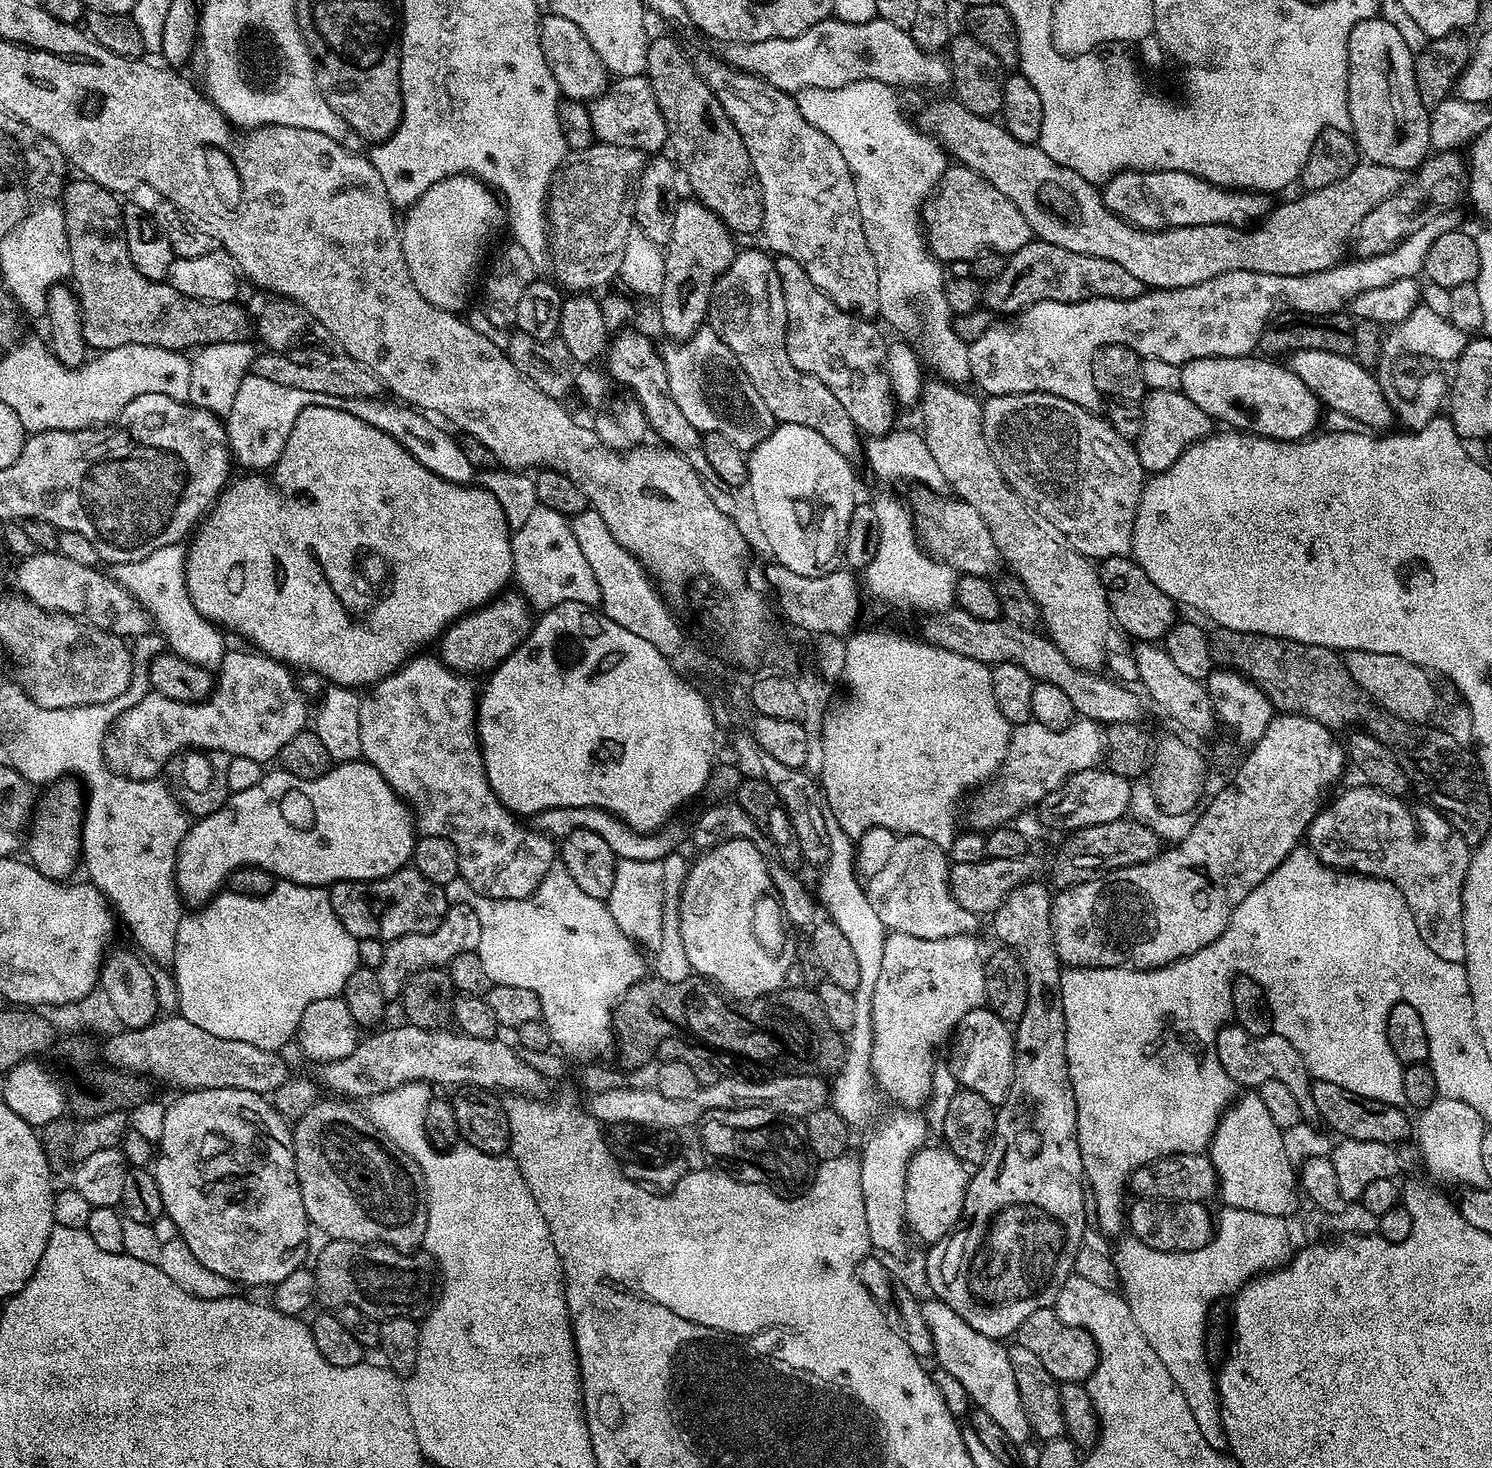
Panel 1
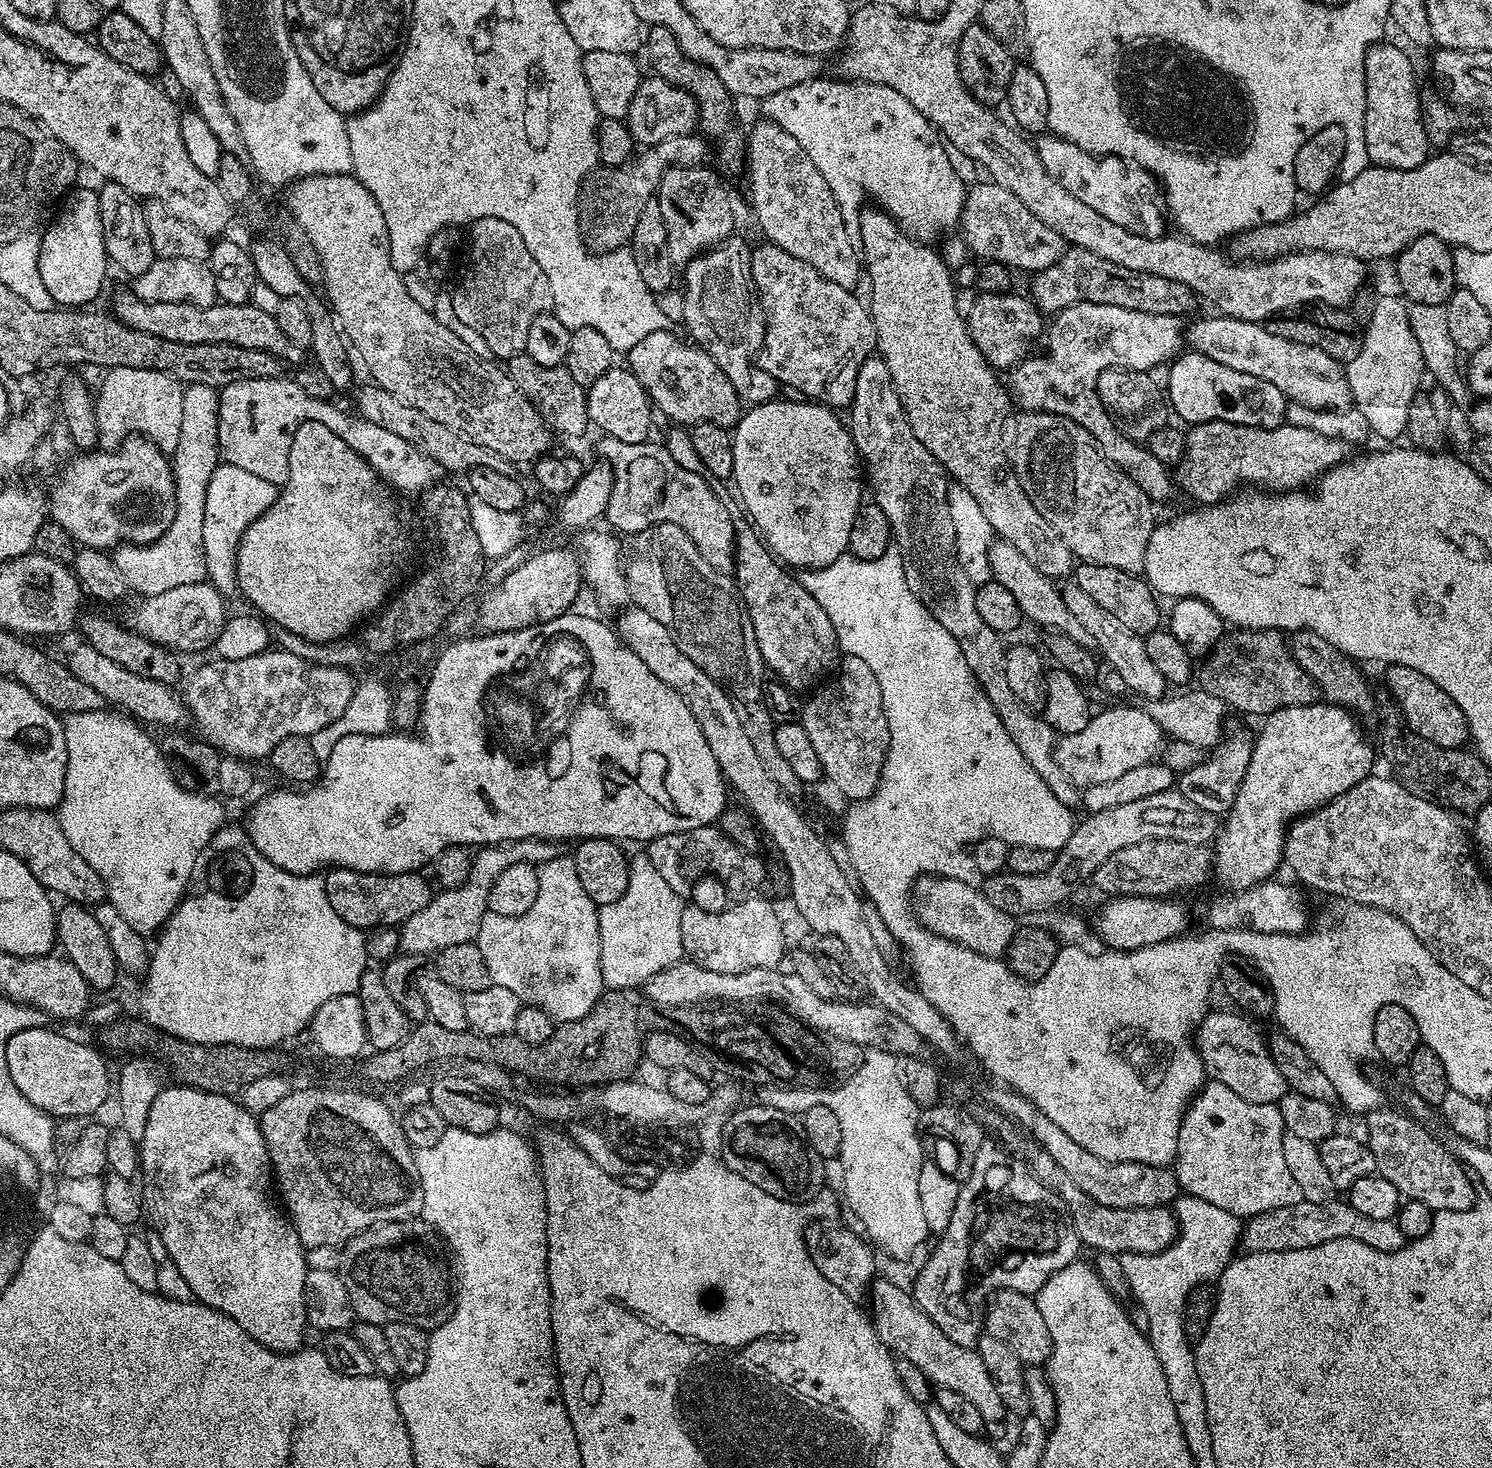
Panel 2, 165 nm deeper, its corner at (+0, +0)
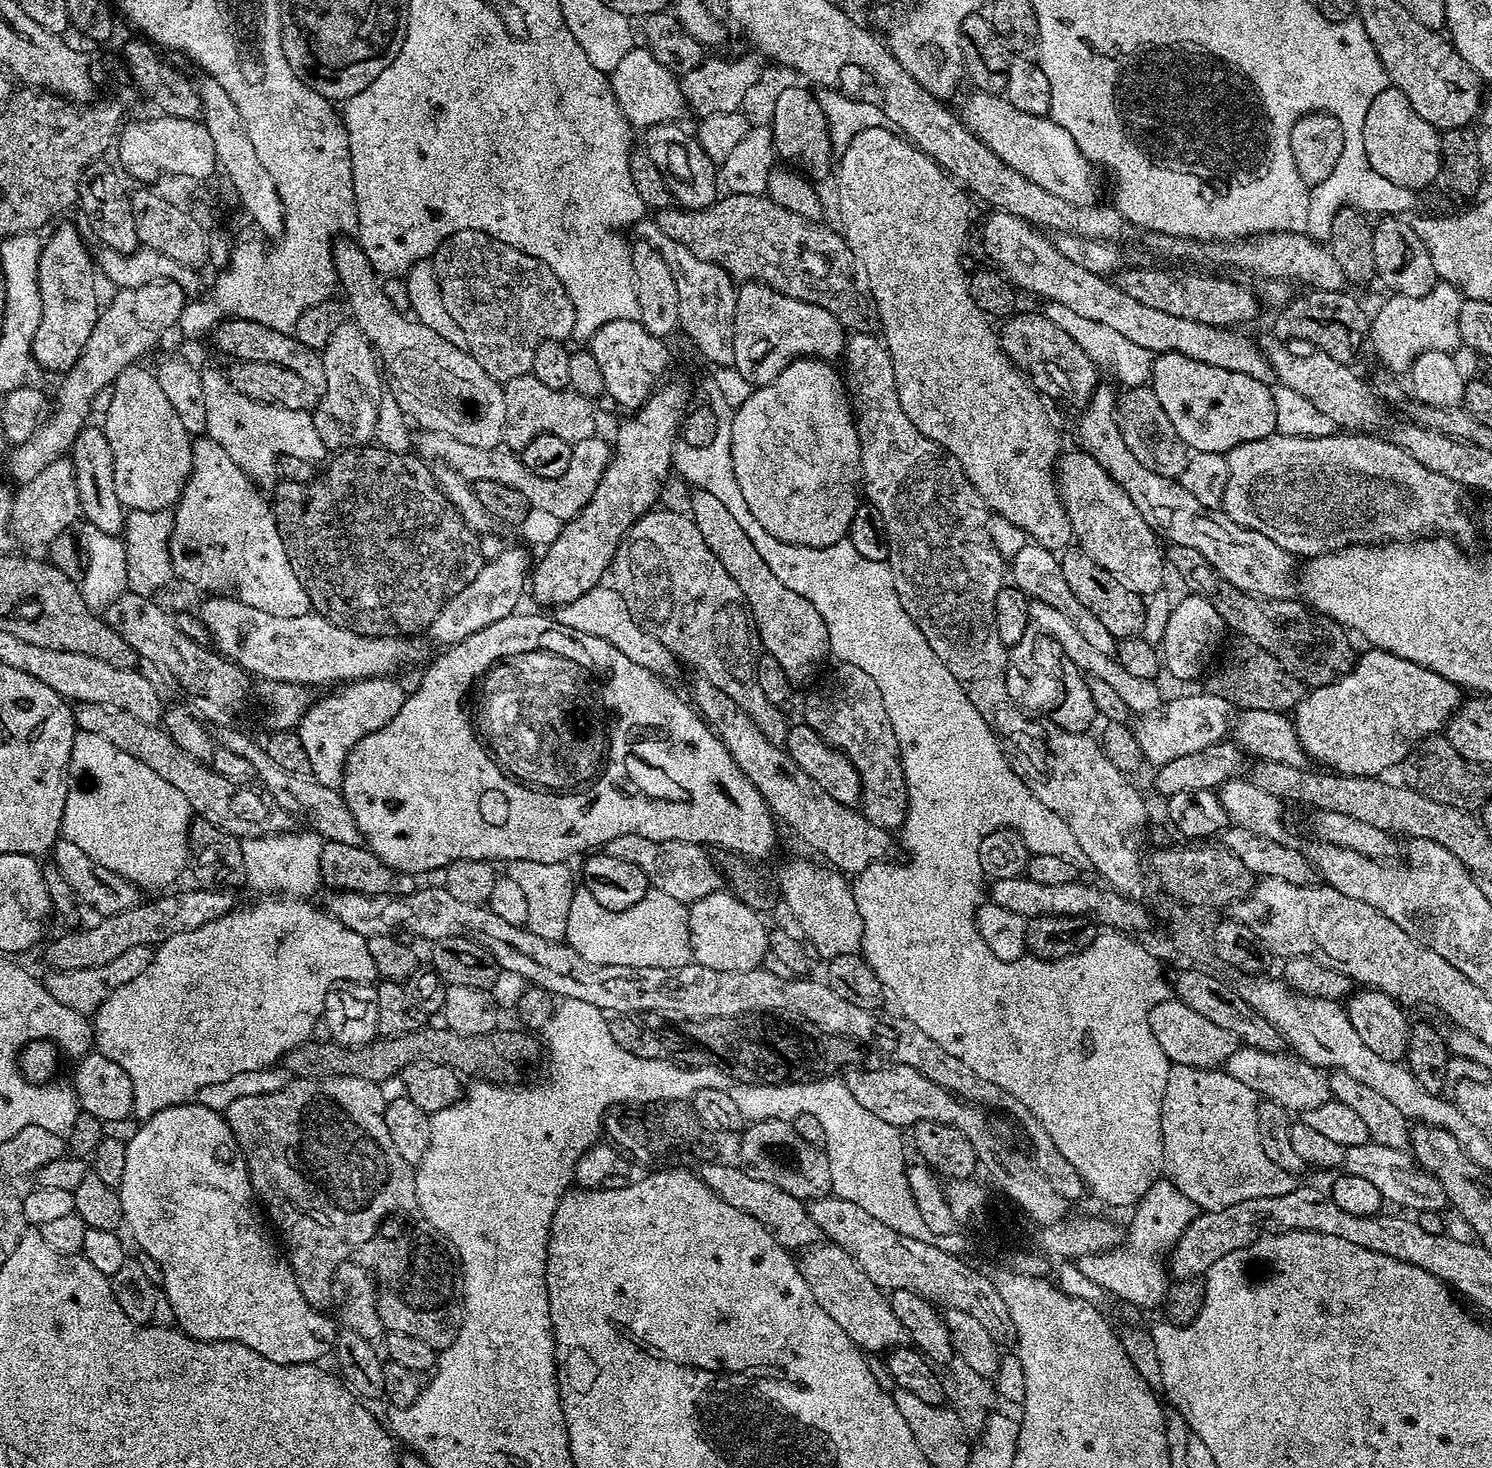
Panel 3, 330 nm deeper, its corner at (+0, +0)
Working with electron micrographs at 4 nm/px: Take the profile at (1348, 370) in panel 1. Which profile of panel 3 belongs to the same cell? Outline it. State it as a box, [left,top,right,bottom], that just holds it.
[984,210,1273,382]

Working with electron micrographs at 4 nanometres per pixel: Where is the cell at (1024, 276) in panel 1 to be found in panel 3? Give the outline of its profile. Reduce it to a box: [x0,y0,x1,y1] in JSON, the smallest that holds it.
[1114,266,1262,328]

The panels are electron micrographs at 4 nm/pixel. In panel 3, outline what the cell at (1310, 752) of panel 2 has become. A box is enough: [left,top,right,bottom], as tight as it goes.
[1294,647,1462,776]

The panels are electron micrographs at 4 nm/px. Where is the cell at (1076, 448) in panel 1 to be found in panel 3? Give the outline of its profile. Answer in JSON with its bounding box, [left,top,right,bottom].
[1054,450,1166,597]

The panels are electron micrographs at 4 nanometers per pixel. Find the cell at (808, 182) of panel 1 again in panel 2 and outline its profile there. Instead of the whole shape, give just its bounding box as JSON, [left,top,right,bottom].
[746,119,862,289]

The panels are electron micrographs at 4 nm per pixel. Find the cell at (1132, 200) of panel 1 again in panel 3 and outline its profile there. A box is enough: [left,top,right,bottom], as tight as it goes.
[962,90,1100,206]

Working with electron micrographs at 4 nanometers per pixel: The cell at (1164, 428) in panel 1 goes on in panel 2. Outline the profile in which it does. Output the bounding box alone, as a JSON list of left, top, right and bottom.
[1174,420,1349,506]

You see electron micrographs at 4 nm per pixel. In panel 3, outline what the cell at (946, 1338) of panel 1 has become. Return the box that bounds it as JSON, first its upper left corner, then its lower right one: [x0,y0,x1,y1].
[798,1242,905,1354]

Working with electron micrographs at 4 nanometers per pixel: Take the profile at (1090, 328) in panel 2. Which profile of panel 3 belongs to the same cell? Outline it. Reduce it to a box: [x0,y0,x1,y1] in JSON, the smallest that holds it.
[1080,386,1298,600]

